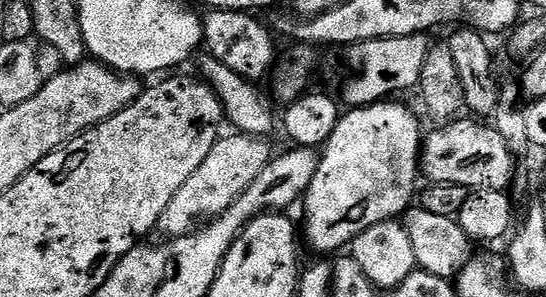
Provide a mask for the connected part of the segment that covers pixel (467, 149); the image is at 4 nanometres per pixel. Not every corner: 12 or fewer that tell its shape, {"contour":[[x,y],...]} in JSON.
{"contour":[[488,122],[423,137],[423,179],[503,192],[518,160]]}

